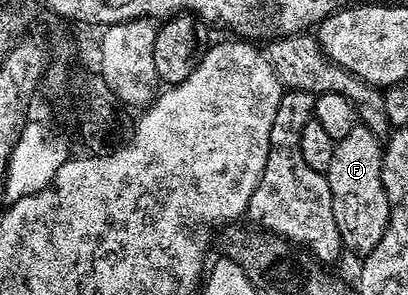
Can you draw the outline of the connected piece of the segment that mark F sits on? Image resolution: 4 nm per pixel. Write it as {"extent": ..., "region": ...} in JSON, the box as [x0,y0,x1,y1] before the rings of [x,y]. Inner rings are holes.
{"extent":[328,126,389,258],"region":[[[363,126],[351,130],[347,138],[337,141],[335,155],[328,170],[331,186],[331,210],[335,210],[335,226],[339,230],[344,251],[358,252],[361,258],[379,246],[389,221],[389,196],[381,177],[382,141]]]}

